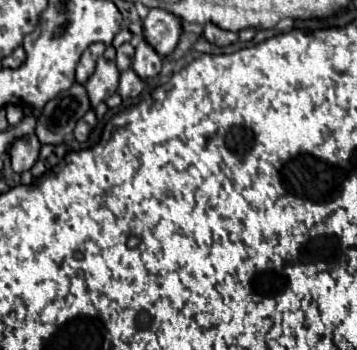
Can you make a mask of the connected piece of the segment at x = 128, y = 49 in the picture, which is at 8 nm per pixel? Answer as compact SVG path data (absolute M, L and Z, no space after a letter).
M124 43L116 49L116 63L120 71L126 71L132 65L132 57L134 57L134 47L132 43Z

